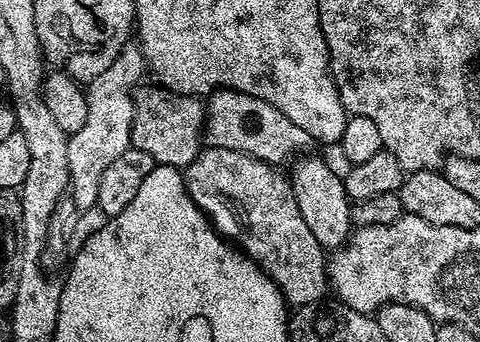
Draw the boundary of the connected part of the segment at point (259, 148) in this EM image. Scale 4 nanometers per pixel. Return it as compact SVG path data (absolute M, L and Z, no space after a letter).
M216 89L205 98L204 104L204 137L213 148L246 153L269 165L282 167L286 160L289 162L303 152L301 149L305 145L311 144L308 131L300 131L300 127L296 127L288 115L276 111L276 107L272 107L272 103L264 103L264 99L256 99L256 95L244 95L235 89Z

